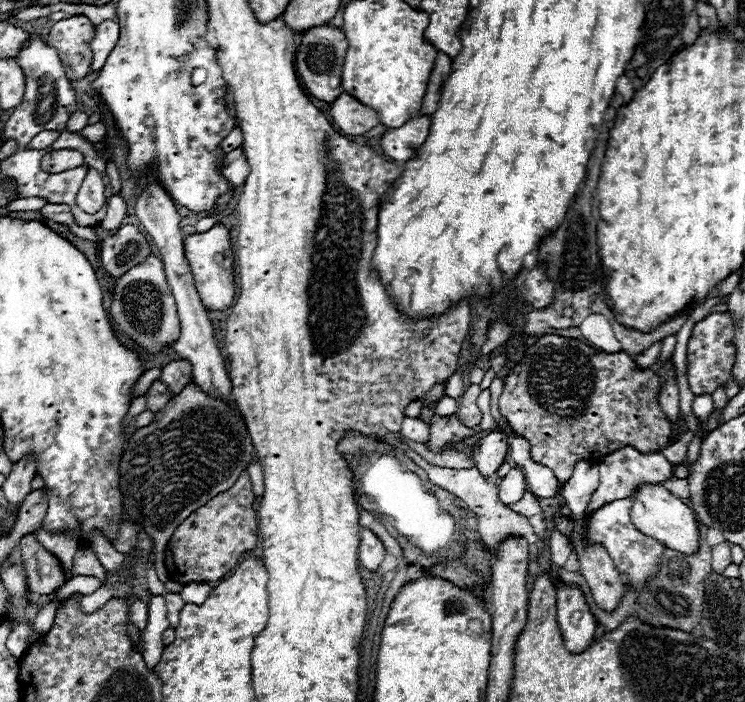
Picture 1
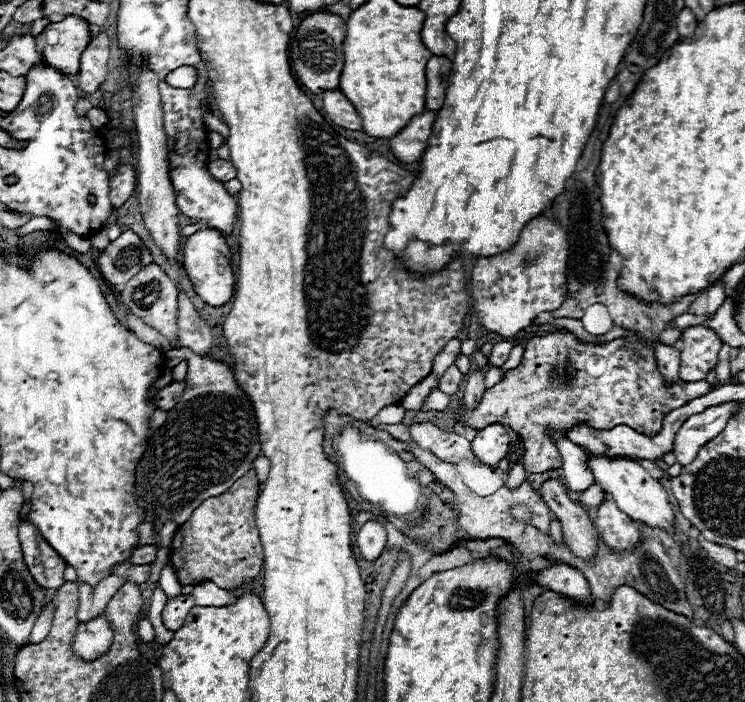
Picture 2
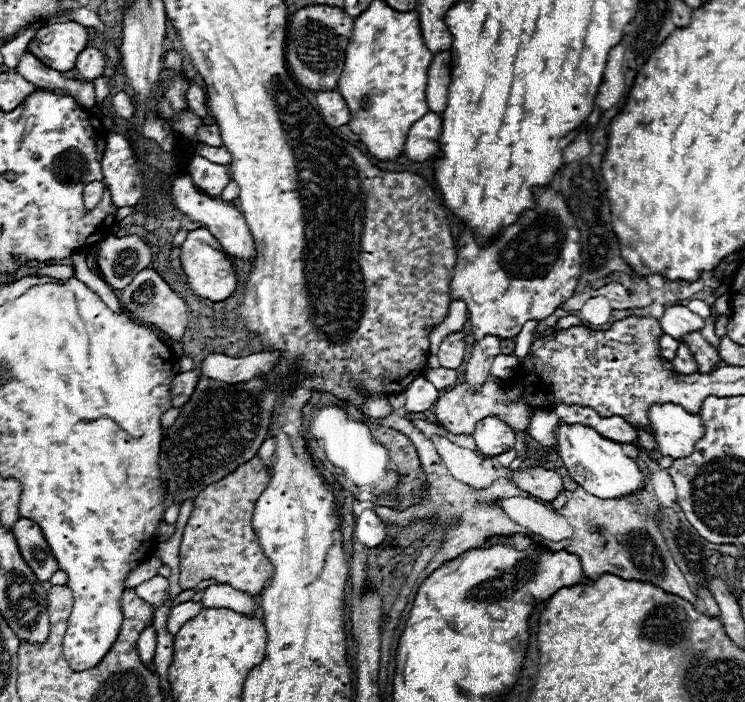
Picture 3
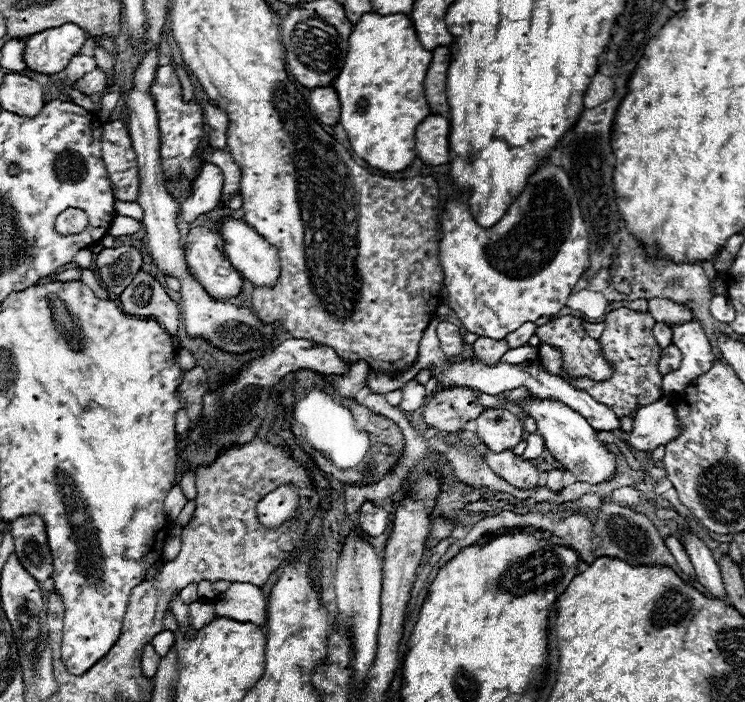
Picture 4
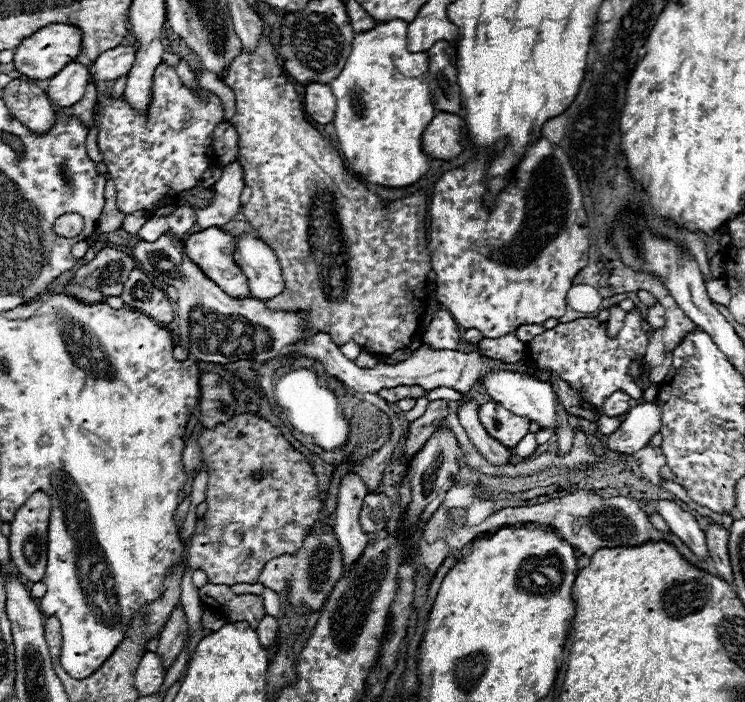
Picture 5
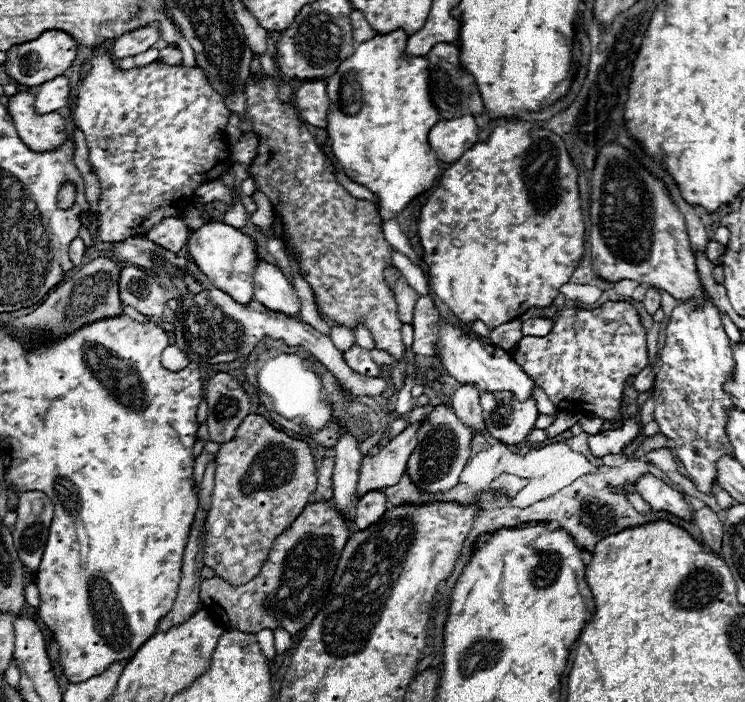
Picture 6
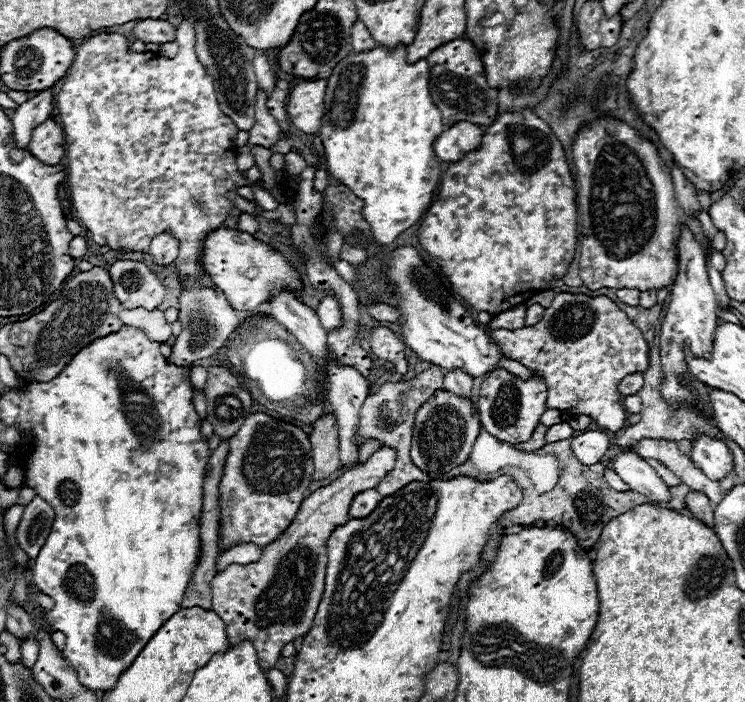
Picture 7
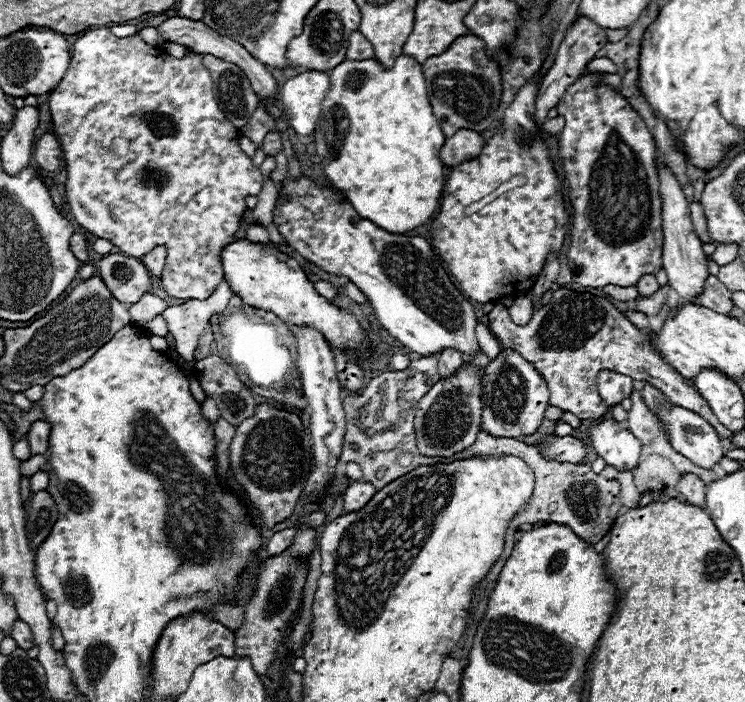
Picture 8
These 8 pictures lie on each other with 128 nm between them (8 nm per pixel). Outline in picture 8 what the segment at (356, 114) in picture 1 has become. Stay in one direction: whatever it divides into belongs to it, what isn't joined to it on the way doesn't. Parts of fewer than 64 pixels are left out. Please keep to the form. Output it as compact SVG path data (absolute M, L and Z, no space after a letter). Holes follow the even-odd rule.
M302 72L280 88L288 124L296 134L310 136L316 128L320 106L330 86L328 72Z

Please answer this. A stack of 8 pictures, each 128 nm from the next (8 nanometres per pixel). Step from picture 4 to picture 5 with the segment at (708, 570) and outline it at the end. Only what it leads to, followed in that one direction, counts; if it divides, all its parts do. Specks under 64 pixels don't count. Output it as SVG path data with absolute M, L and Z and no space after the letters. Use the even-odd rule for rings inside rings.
M658 502L658 514L666 520L666 524L670 526L670 530L694 552L696 560L702 562L704 558L708 558L708 546L706 546L706 536L700 530L698 522L694 520L694 516L686 510L682 510L680 506L676 506L674 502Z

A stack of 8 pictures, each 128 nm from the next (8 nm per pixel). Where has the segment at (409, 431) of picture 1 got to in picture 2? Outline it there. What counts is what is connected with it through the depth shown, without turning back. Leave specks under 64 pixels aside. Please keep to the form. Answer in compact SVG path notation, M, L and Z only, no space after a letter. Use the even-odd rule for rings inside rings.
M388 406L388 408L380 410L380 414L376 418L384 424L400 424L404 418L404 408L402 406Z

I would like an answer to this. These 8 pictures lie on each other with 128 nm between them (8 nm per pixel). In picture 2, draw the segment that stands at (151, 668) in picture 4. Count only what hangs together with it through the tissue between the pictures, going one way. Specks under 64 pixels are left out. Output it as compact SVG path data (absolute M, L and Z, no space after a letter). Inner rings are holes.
M146 616L138 620L136 628L138 628L138 634L140 634L140 638L142 638L146 644L150 644L150 642L154 640L154 628L152 628L152 622L150 622Z

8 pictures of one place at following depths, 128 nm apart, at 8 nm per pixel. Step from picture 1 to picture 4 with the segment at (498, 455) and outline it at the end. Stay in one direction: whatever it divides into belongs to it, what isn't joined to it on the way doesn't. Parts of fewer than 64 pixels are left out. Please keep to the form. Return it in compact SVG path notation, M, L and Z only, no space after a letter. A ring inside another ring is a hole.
M486 408L478 416L476 436L492 452L502 452L514 448L522 440L524 426L522 422L504 408Z

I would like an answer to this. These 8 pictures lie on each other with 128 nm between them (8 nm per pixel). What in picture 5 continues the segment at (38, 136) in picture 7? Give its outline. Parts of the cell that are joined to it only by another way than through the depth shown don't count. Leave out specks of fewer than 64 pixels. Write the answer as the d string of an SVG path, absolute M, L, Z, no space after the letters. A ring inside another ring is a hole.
M14 78L2 90L2 100L10 114L36 134L44 134L54 124L54 106L46 92L32 82Z

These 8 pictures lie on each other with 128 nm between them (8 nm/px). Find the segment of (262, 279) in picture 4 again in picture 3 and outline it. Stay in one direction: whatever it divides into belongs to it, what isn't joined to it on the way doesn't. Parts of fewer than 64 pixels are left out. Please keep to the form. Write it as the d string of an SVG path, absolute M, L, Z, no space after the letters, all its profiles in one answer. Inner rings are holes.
M188 172L184 174L178 174L174 178L174 184L172 184L172 202L174 206L184 212L190 220L196 220L196 222L202 222L214 236L216 240L222 244L222 248L230 254L230 256L236 256L236 258L242 258L242 260L250 260L254 258L256 250L254 250L254 242L252 242L252 236L250 236L250 230L244 222L244 216L240 214L240 210L234 206L234 202L224 202L222 198L212 198L208 194L204 194L202 190L198 190L192 182L192 176Z

